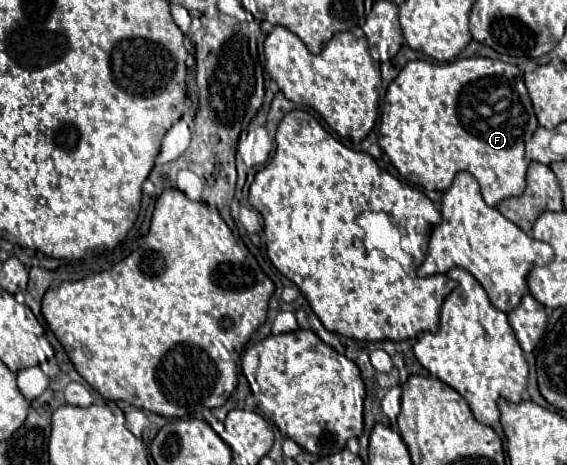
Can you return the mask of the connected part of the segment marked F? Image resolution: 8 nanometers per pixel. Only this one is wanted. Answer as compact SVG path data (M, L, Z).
M487 57L457 59L441 65L409 61L387 87L381 110L379 147L389 155L401 177L423 189L447 191L459 171L469 171L477 179L485 203L495 207L499 201L519 197L525 191L527 161L523 153L525 143L537 127L533 105L523 85L523 71L517 65Z

